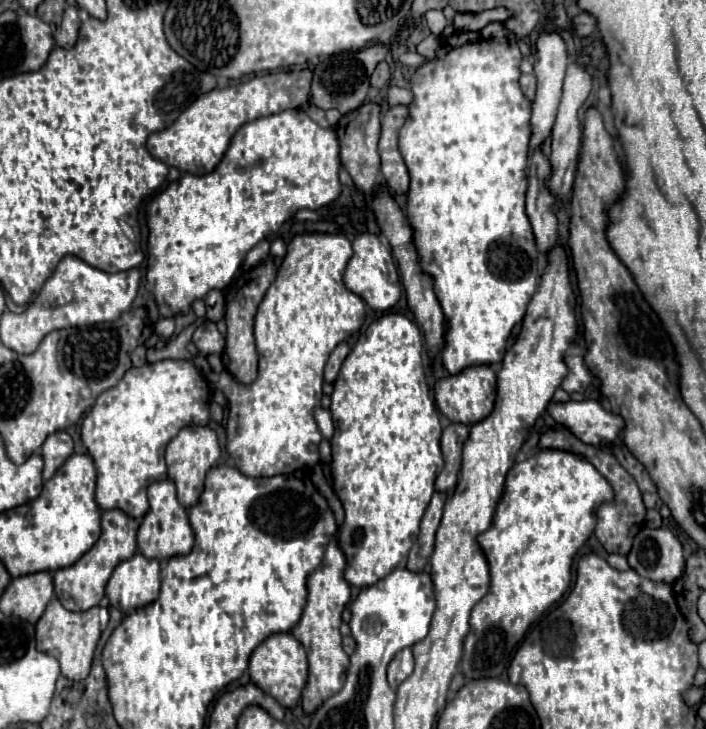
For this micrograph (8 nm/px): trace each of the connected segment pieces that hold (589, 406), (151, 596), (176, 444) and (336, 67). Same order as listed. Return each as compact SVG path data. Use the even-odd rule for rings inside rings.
M583 400L583 402L565 402L565 404L549 404L549 414L555 422L565 424L581 442L593 446L609 446L617 438L623 428L621 416L605 412L599 402Z
M141 552L123 560L113 570L107 582L107 598L117 610L133 610L151 604L159 596L161 572L155 558L145 558Z
M189 426L189 428L183 428L167 444L167 450L165 450L167 474L169 474L169 480L175 482L175 486L177 486L177 500L181 500L181 504L185 508L193 506L199 500L199 494L203 492L205 474L217 462L219 454L221 454L221 448L219 448L219 442L217 442L217 434L209 426Z
M379 44L379 46L357 50L357 52L343 52L343 54L331 56L329 60L321 62L313 70L311 104L321 106L321 110L337 108L341 114L349 114L349 112L357 110L365 102L365 96L369 90L369 78L371 78L375 66L387 56L387 52L389 52L387 44Z

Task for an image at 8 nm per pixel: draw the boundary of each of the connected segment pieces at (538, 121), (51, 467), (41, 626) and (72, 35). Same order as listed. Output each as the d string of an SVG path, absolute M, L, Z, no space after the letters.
M547 32L539 36L537 40L537 52L535 52L535 76L537 76L537 96L531 106L531 144L529 148L537 148L537 144L543 144L551 136L553 120L557 116L559 108L559 98L561 98L561 86L565 78L565 68L567 68L567 48L565 42L561 40L559 34Z
M61 430L51 434L43 446L41 446L41 456L45 460L45 468L43 468L43 480L49 480L57 468L61 468L61 464L73 454L73 440L71 436Z
M53 600L47 606L45 614L37 622L37 630L35 630L37 650L57 658L61 664L61 674L67 680L73 680L73 682L85 680L89 670L91 670L97 640L107 627L108 622L109 612L105 607L95 606L91 610L85 610L85 612L69 612L61 606L59 600Z
M67 6L67 8L65 8L65 14L63 14L63 22L61 22L54 33L57 46L73 48L73 44L75 44L75 40L77 40L79 26L81 26L81 20L79 20L77 8L75 8L75 6Z

